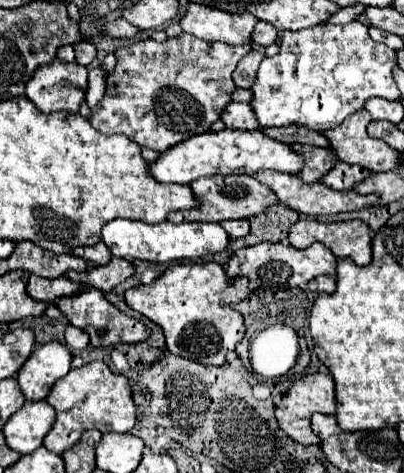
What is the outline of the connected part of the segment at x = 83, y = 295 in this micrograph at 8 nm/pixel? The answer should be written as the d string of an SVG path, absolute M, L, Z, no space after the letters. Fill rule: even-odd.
M85 286L75 296L59 298L55 302L55 306L61 310L61 314L69 320L71 326L77 326L77 328L81 328L89 334L91 346L95 346L95 348L97 346L111 348L111 346L117 346L117 344L135 344L135 342L141 342L143 338L149 336L149 328L143 322L139 322L135 318L129 318L123 312L119 312L99 290L95 290L91 286Z

